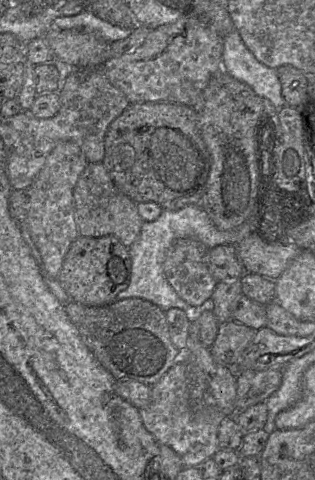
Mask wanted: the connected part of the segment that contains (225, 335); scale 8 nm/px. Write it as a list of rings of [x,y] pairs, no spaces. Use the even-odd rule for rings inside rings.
[[[231,319],[221,323],[210,348],[214,360],[228,368],[236,366],[252,342],[256,331]]]

